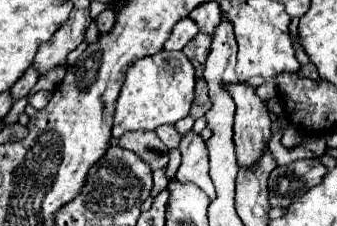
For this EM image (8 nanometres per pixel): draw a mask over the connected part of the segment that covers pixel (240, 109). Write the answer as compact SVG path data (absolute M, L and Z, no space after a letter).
M224 83L224 89L236 103L234 111L234 147L238 165L254 165L270 141L270 117L264 101L248 83Z

